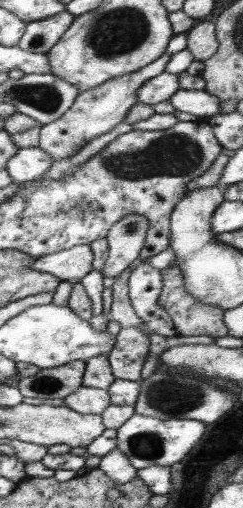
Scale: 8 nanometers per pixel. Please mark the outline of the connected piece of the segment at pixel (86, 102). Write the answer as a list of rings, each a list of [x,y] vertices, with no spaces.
[[[165,52],[160,58],[157,58],[144,68],[107,80],[100,86],[79,91],[79,95],[75,98],[72,106],[58,120],[41,125],[38,147],[43,148],[54,162],[65,159],[69,154],[78,152],[82,146],[95,136],[109,133],[116,124],[123,122],[130,107],[138,103],[137,92],[142,84],[146,80],[162,74],[171,56]]]

